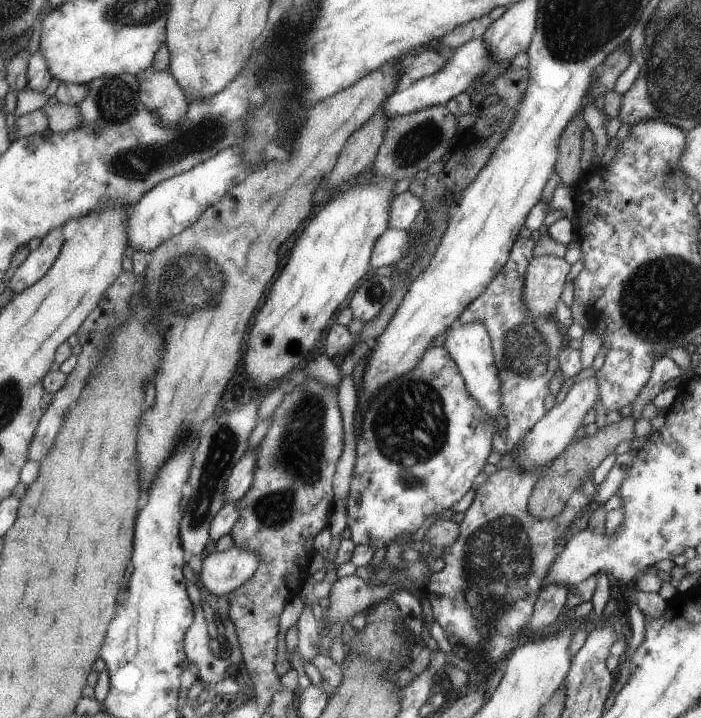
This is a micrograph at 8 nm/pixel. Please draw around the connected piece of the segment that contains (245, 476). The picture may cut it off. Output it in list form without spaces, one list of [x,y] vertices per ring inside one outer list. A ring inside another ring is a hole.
[[[258,446],[251,452],[245,451],[232,468],[222,492],[224,504],[235,503],[247,492],[252,481],[257,449]]]

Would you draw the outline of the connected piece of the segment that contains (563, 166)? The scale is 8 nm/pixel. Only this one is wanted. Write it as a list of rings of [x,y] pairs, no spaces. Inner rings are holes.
[[[581,116],[571,118],[558,140],[558,158],[554,164],[554,173],[568,188],[571,188],[580,176],[581,132],[585,128],[586,124]]]

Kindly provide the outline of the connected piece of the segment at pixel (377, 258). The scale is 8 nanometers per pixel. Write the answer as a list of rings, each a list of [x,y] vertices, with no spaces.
[[[390,226],[383,231],[371,249],[371,268],[391,265],[393,261],[399,260],[408,251],[409,233],[409,230],[392,229]]]

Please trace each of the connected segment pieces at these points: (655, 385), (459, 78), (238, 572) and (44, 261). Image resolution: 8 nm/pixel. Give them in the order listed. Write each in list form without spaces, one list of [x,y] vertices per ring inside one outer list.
[[[663,356],[657,358],[652,365],[650,377],[645,382],[645,386],[637,393],[637,396],[631,401],[630,417],[635,421],[643,408],[649,404],[659,392],[662,391],[663,385],[667,380],[682,376],[681,369],[673,363],[669,357]]]
[[[482,36],[464,42],[447,55],[449,58],[446,58],[446,64],[437,70],[436,73],[406,84],[386,98],[385,103],[382,103],[382,113],[388,121],[396,117],[409,115],[415,111],[421,111],[422,108],[445,105],[447,100],[453,98],[453,96],[457,96],[460,92],[465,93],[471,84],[482,75],[482,72],[486,71],[490,63],[488,49],[483,44]]]
[[[233,546],[230,550],[215,551],[214,553],[202,556],[199,572],[200,584],[215,597],[226,595],[230,590],[242,585],[253,574],[257,566],[257,555],[254,552],[247,552],[247,549]]]
[[[63,226],[52,230],[42,239],[41,244],[29,255],[26,262],[10,274],[7,291],[13,292],[13,297],[38,283],[51,270],[64,241],[61,234]]]

